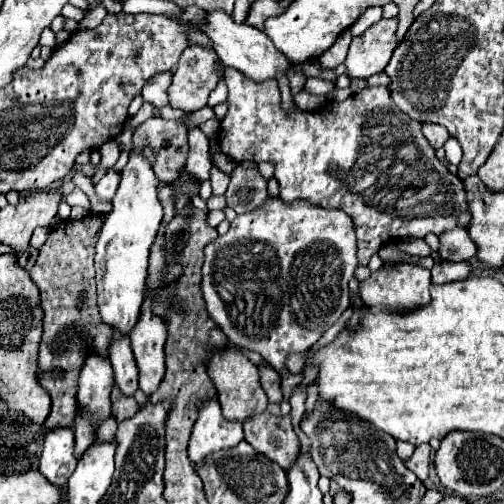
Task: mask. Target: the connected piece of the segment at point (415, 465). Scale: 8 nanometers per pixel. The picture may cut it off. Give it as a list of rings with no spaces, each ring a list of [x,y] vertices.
[[[422,444],[414,450],[412,458],[406,460],[406,466],[424,482],[428,478],[428,464],[430,464],[430,444]]]

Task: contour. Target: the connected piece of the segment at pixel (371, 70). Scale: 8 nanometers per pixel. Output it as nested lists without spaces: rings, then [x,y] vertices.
[[[398,18],[380,20],[372,24],[364,34],[356,36],[350,44],[344,60],[346,74],[350,78],[370,78],[384,72],[396,48],[396,26]]]

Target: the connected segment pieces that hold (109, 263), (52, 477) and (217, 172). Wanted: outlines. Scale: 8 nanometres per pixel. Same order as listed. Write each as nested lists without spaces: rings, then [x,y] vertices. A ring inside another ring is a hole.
[[[132,152],[128,164],[122,170],[118,192],[112,198],[114,208],[106,216],[96,244],[98,310],[102,322],[122,332],[122,336],[130,336],[130,332],[134,330],[146,294],[148,254],[162,220],[162,206],[156,196],[158,184],[160,182],[156,180],[152,166],[146,162],[146,158],[142,158],[138,152]]]
[[[58,428],[46,434],[44,450],[40,456],[40,472],[50,484],[58,488],[66,486],[70,474],[76,468],[76,458],[72,450],[74,450],[74,432],[70,428]]]
[[[212,166],[210,168],[210,182],[212,182],[212,194],[214,196],[222,196],[230,184],[230,176],[224,174],[220,168]]]

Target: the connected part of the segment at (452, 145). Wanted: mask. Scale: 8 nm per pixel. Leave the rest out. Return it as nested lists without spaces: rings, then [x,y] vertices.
[[[450,136],[450,138],[446,140],[446,144],[444,144],[444,150],[446,150],[446,160],[448,160],[450,164],[458,166],[460,160],[462,160],[462,148],[460,148],[460,142],[458,142],[454,136]]]

